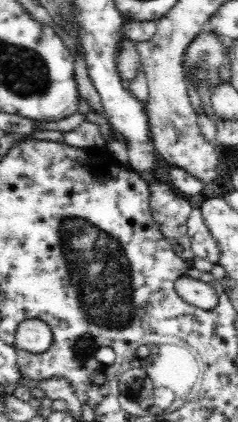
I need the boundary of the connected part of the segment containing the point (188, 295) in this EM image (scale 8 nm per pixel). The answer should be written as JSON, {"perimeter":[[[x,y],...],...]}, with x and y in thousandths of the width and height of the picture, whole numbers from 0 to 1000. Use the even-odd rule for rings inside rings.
{"perimeter":[[[765,652],[735,664],[735,690],[773,716],[857,737],[895,737],[916,725],[912,692],[857,666]]]}

